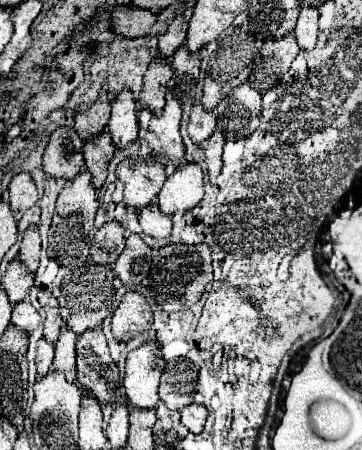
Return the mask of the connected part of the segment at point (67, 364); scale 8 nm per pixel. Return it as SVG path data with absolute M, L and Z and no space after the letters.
M70 328L60 330L60 338L56 342L56 356L52 362L52 370L64 372L68 382L74 382L76 378L76 352L74 352L74 344L76 344L76 336L74 332L70 332Z

